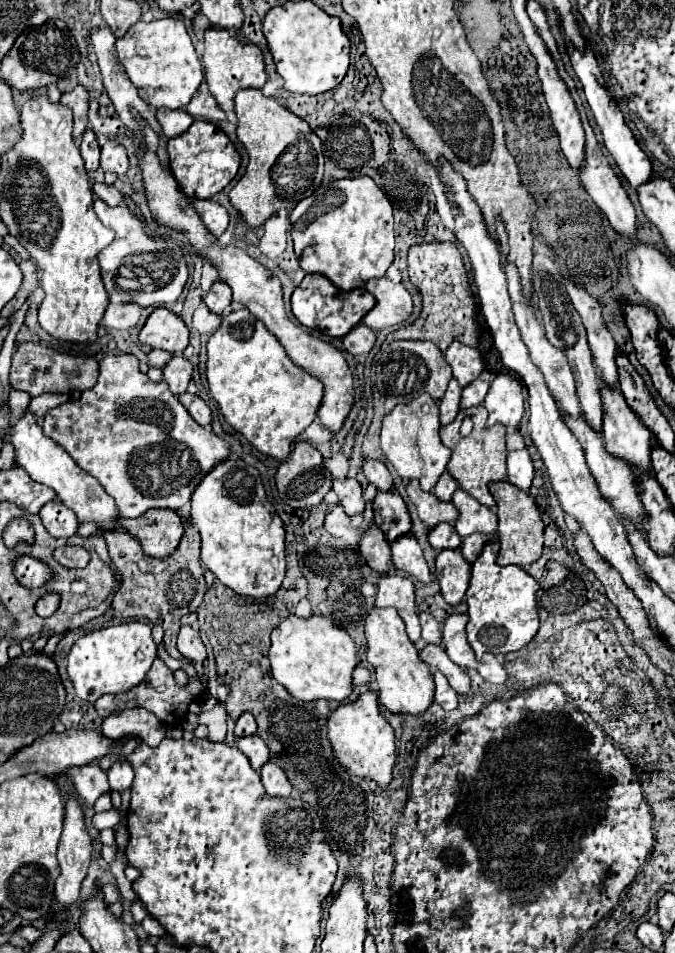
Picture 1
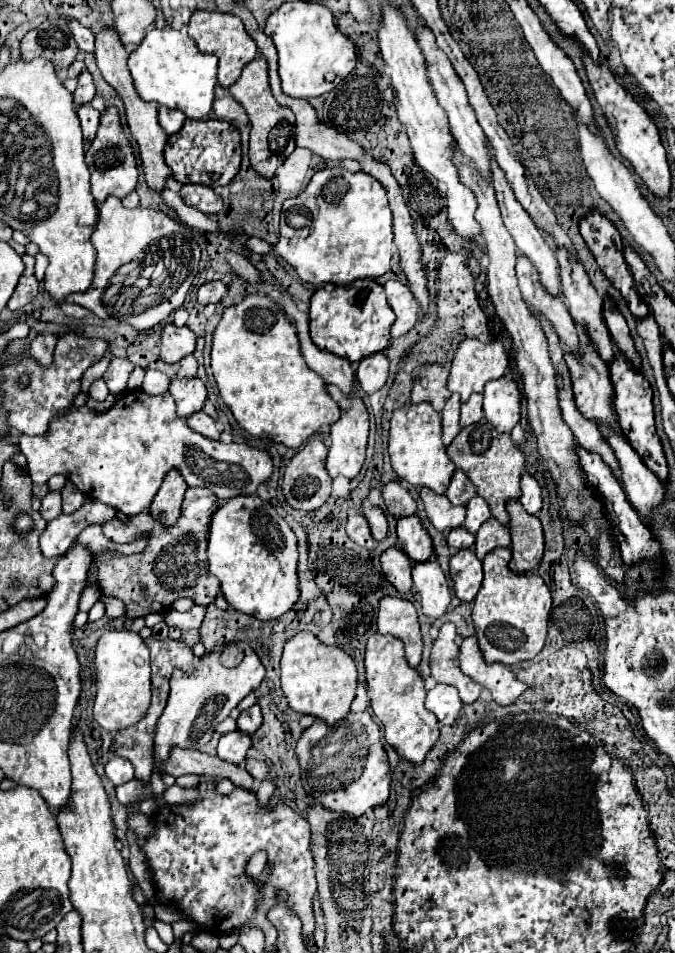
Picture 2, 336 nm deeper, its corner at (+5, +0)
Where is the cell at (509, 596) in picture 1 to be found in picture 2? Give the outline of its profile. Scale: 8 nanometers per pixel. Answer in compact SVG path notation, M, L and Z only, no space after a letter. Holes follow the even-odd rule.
M489 517L477 531L475 553L483 559L483 585L473 601L473 623L477 631L477 639L485 661L489 663L521 663L533 659L545 643L549 613L551 613L551 591L545 581L529 571L529 573L513 573L509 569L511 561L511 533L507 525L501 525L495 517ZM501 547L501 549L495 549ZM491 551L491 553L489 553Z

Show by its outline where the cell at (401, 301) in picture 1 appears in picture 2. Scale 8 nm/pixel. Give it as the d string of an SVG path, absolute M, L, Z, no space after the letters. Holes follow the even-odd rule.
M387 281L383 287L387 293L387 301L397 315L397 321L391 329L391 337L397 339L397 337L407 335L415 327L415 323L419 319L419 305L405 283Z

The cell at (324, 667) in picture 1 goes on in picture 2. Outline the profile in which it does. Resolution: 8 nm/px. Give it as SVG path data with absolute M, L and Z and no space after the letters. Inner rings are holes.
M297 633L289 643L285 643L281 657L281 689L293 711L323 719L327 725L335 725L347 717L355 699L355 687L357 667L343 649L321 643L313 633Z

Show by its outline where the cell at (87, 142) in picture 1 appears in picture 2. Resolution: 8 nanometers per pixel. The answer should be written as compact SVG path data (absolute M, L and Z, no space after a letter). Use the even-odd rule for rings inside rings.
M85 103L85 105L77 105L77 115L79 115L81 127L83 127L85 141L93 141L97 127L99 127L99 115L101 113L97 109L93 109L91 103Z

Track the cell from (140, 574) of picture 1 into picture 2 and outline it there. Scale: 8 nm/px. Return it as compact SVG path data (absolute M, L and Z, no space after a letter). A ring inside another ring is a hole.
M189 487L185 493L185 501L181 505L181 515L177 519L175 525L167 527L163 523L159 523L155 517L151 517L149 509L143 509L139 515L127 517L127 521L121 521L119 517L107 521L103 525L103 533L115 541L115 543L129 543L133 541L137 535L141 535L143 531L149 533L149 545L143 553L137 555L119 555L109 551L105 559L97 559L97 581L101 587L101 593L105 597L119 597L121 601L125 601L127 605L127 617L145 617L147 613L167 613L171 609L171 603L177 597L189 597L193 599L197 605L209 605L215 601L215 597L219 595L219 581L217 577L213 577L209 573L209 565L207 565L207 539L209 539L209 523L213 513L219 509L219 501L217 497L209 491L209 489L201 489L201 487Z

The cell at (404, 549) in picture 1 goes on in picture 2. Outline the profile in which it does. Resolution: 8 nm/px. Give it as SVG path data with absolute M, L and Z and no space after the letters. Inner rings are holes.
M437 561L417 563L413 567L415 591L421 597L421 611L431 617L443 617L451 607L451 591L445 573Z

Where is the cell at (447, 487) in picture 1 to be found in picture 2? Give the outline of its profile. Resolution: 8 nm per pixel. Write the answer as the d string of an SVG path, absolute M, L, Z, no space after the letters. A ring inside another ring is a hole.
M457 469L445 495L449 497L449 501L453 505L467 505L477 495L477 491L475 491L473 483L469 481L469 477L461 469Z

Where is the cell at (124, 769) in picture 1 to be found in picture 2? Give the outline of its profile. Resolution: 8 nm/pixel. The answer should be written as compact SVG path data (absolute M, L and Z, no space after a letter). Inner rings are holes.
M111 757L105 765L105 775L115 783L115 785L121 785L121 783L127 783L133 779L133 765L131 761L127 761L125 757Z

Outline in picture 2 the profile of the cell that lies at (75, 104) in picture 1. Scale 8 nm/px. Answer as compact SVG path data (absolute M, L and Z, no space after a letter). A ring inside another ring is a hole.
M87 69L81 71L79 75L79 85L77 85L77 91L73 93L73 99L75 99L75 105L83 105L83 103L89 103L91 99L95 97L95 85L93 85L93 77Z

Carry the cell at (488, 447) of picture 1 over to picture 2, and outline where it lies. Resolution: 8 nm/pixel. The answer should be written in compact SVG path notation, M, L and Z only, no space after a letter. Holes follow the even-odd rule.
M481 419L479 423L473 423L473 425L461 429L461 433L455 437L455 441L447 447L447 455L471 479L477 493L489 503L493 517L507 525L509 513L505 509L505 505L509 499L521 497L519 481L523 475L523 465L525 465L525 457L513 445L511 435L497 433L497 429L493 429L493 425L487 419Z

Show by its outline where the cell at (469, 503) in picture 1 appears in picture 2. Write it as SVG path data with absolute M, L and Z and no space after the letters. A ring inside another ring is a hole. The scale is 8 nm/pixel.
M473 497L469 503L467 503L467 519L465 519L465 529L469 529L471 533L477 533L479 525L485 523L487 519L491 517L491 511L489 511L489 505L483 497Z

